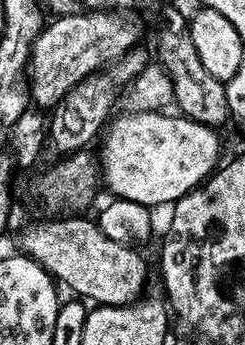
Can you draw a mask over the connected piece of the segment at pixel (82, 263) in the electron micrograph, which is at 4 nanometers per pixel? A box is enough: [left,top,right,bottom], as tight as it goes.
[19,214,147,305]

